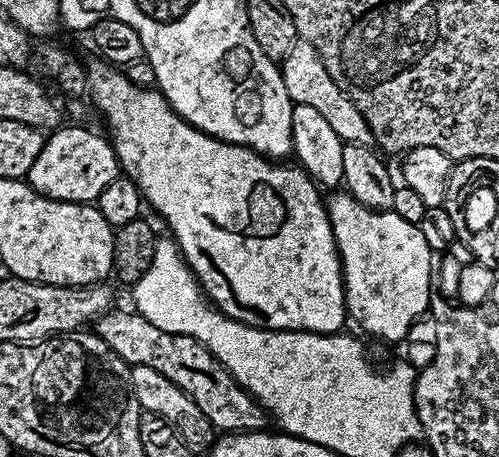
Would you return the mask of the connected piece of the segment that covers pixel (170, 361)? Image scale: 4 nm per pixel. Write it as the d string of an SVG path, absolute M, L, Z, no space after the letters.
M113 308L94 323L95 334L124 363L129 367L145 366L154 368L154 372L162 372L170 384L182 388L182 392L186 392L186 396L198 404L217 432L247 434L263 431L267 427L264 425L269 425L270 418L264 407L236 383L232 373L202 343L190 336L162 332L162 328L154 328L154 324L150 324L150 320L141 314L128 310Z

